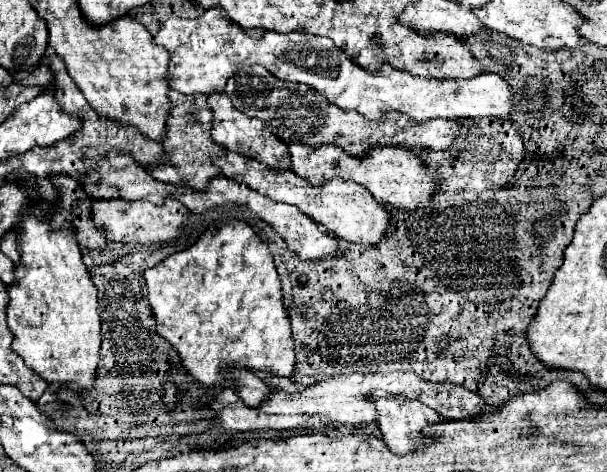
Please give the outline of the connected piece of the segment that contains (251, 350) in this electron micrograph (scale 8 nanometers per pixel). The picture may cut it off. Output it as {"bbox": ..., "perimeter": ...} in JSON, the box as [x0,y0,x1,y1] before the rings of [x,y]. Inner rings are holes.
{"bbox":[144,220,294,386],"perimeter":[[[222,220],[218,226],[214,228],[208,228],[190,248],[176,252],[168,258],[164,258],[160,264],[156,264],[154,268],[146,270],[144,274],[146,278],[146,286],[148,286],[148,300],[150,300],[150,306],[152,306],[152,312],[154,312],[154,318],[158,322],[156,326],[156,332],[166,338],[180,354],[182,358],[182,364],[184,368],[188,370],[188,374],[192,378],[196,378],[198,382],[206,384],[206,386],[218,386],[220,380],[222,380],[222,372],[225,368],[250,368],[251,370],[266,370],[270,374],[276,374],[276,376],[290,376],[292,370],[294,370],[294,342],[292,342],[292,332],[290,332],[290,318],[286,314],[286,308],[282,304],[282,290],[280,290],[280,278],[278,278],[278,272],[276,272],[276,266],[274,266],[274,258],[268,250],[268,246],[254,234],[254,230],[242,222],[242,220]]]}

